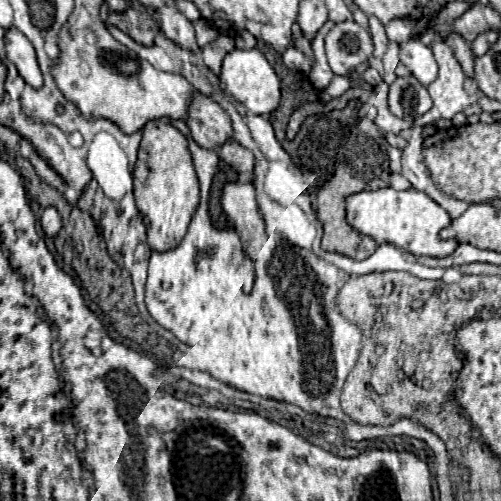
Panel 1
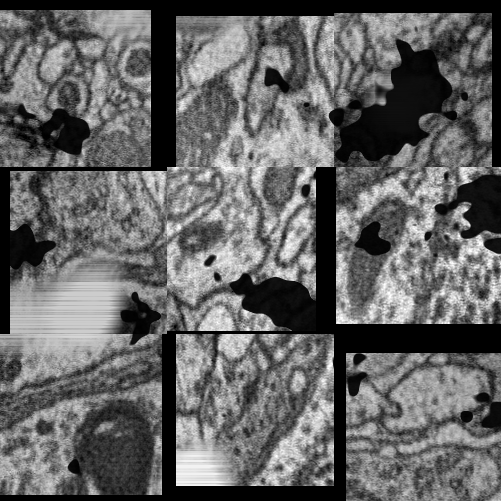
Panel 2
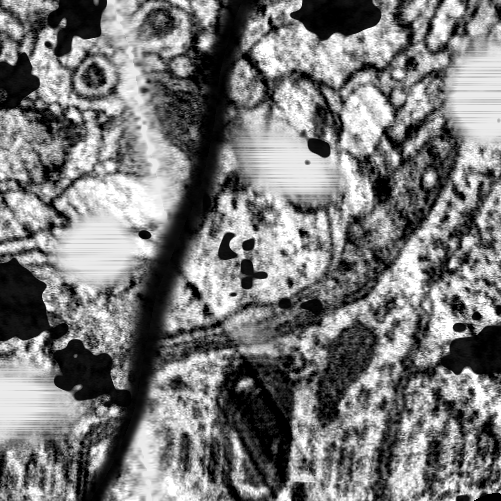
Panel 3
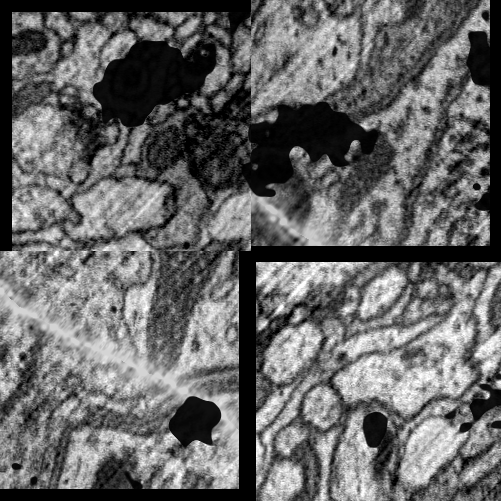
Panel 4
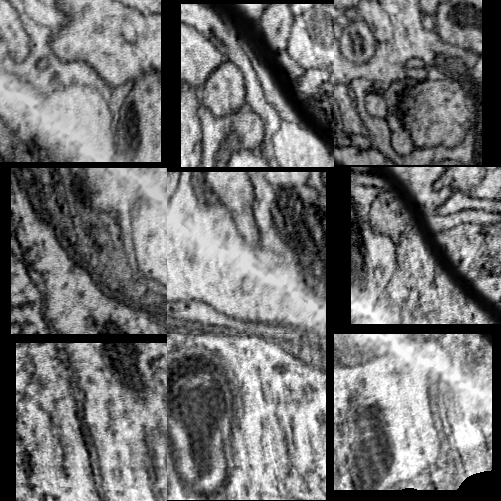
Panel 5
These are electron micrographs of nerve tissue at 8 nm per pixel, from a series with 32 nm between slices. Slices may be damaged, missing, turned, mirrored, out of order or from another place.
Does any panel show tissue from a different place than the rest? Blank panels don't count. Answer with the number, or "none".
none

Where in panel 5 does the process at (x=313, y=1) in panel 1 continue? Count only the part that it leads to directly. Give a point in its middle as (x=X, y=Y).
(x=276, y=21)

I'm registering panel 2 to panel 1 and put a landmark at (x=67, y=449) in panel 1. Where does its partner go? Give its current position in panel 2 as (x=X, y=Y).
(x=442, y=282)

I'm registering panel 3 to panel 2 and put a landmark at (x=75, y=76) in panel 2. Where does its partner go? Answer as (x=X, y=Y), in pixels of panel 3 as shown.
(x=100, y=59)

